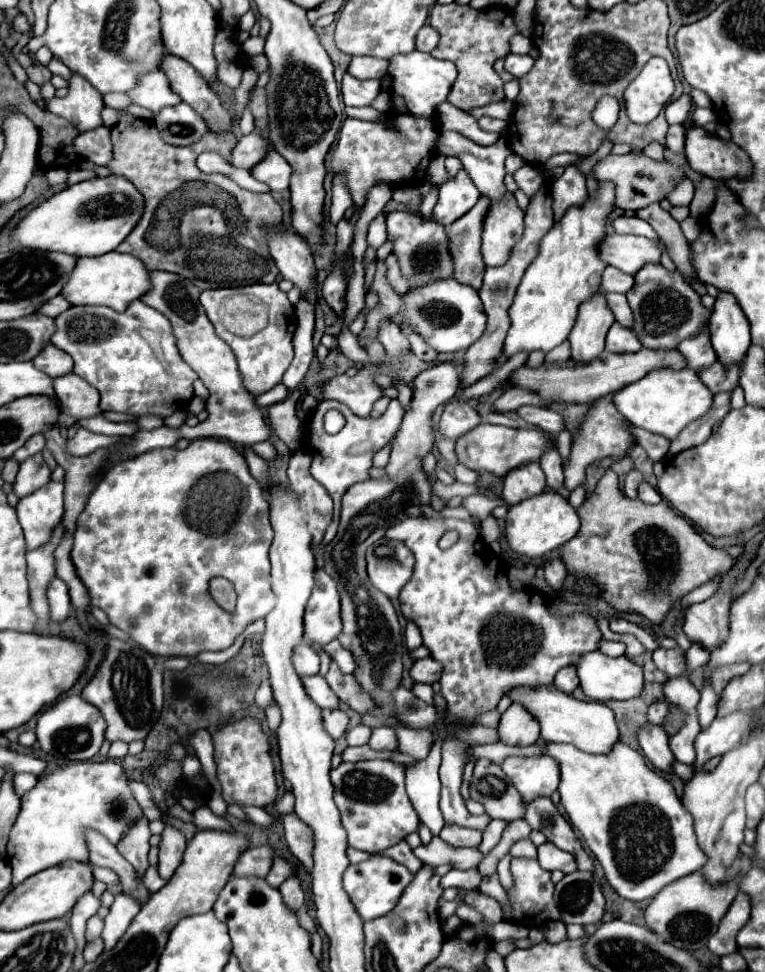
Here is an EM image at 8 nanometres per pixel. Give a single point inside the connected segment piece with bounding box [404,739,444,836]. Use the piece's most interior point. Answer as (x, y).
(422, 779)

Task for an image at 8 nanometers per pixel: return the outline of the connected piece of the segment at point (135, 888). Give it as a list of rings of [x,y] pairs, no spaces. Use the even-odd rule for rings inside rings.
[[[86,830],[86,842],[88,842],[88,852],[90,852],[90,862],[96,866],[114,870],[120,876],[124,892],[130,892],[134,898],[140,898],[140,900],[150,896],[144,884],[136,880],[136,872],[132,864],[124,860],[124,856],[116,850],[114,844],[110,844],[102,834],[96,834],[96,830]]]

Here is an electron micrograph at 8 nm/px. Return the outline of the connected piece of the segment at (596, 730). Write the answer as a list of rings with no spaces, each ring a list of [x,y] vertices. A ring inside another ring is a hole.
[[[554,684],[544,686],[520,686],[508,692],[512,702],[522,704],[540,724],[542,740],[546,742],[562,742],[578,746],[590,754],[608,754],[614,742],[618,742],[618,728],[614,722],[614,712],[602,702],[584,702],[576,700],[570,694],[564,694],[554,688]]]

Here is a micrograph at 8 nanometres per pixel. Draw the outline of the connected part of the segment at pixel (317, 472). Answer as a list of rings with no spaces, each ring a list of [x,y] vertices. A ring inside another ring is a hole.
[[[396,398],[390,402],[386,414],[380,416],[380,418],[370,418],[370,416],[368,416],[368,418],[358,418],[358,416],[354,416],[354,414],[348,410],[348,406],[344,406],[342,402],[324,400],[324,402],[320,402],[320,404],[316,406],[316,410],[314,410],[314,412],[310,414],[310,418],[306,420],[306,436],[304,436],[304,438],[306,438],[308,446],[312,446],[312,448],[306,448],[306,452],[312,456],[310,472],[312,472],[312,476],[328,490],[328,494],[330,494],[332,500],[334,500],[334,520],[332,520],[332,524],[328,526],[322,544],[328,544],[328,542],[336,536],[338,520],[340,520],[340,500],[342,500],[344,492],[346,492],[352,484],[370,478],[370,476],[368,476],[368,470],[370,470],[370,466],[372,466],[372,456],[392,440],[394,432],[396,432],[398,426],[400,426],[402,416],[404,416],[404,408],[400,406],[400,402],[398,402]],[[330,408],[340,410],[340,412],[344,414],[344,418],[346,418],[344,428],[342,428],[338,434],[326,434],[326,432],[324,432],[324,422],[322,422],[322,418],[324,418],[324,414],[326,414]]]

